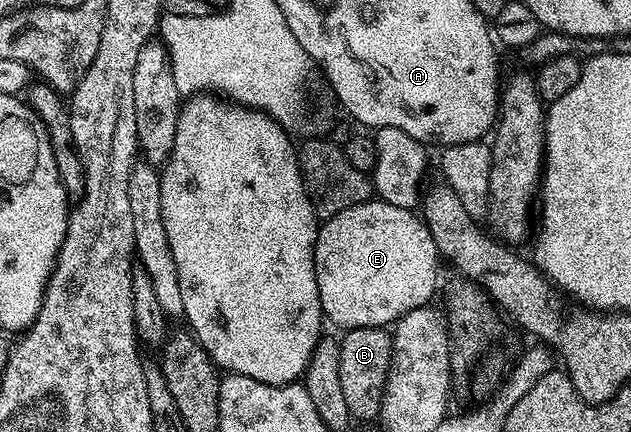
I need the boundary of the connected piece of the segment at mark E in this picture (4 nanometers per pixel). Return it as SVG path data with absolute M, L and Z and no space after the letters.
M369 200L338 212L316 231L314 264L325 319L336 326L344 326L345 331L363 326L387 327L406 312L429 305L436 290L436 258L436 245L419 213L394 208L394 204L379 200Z

